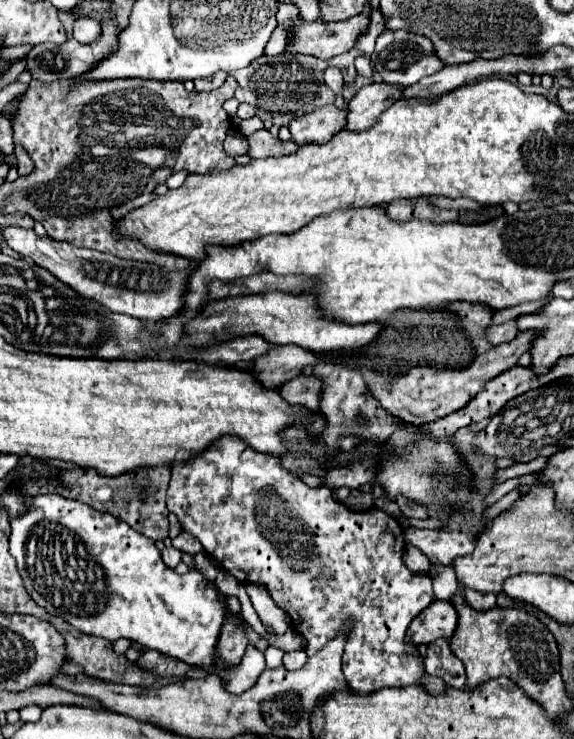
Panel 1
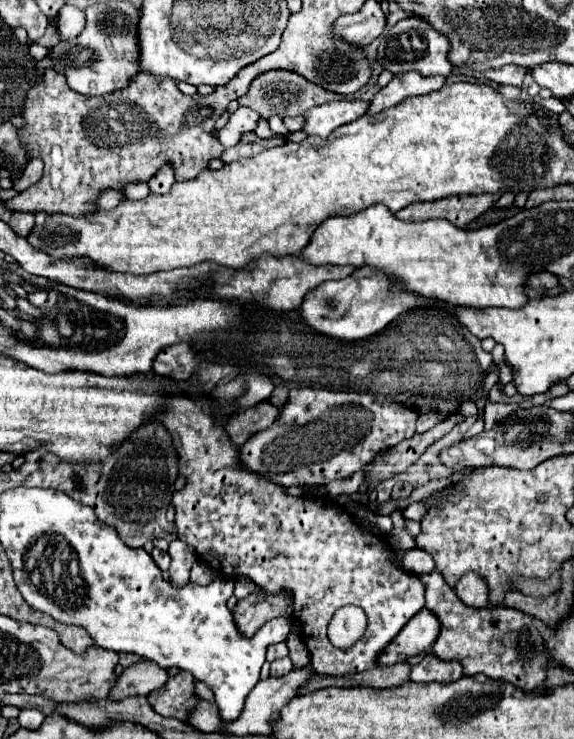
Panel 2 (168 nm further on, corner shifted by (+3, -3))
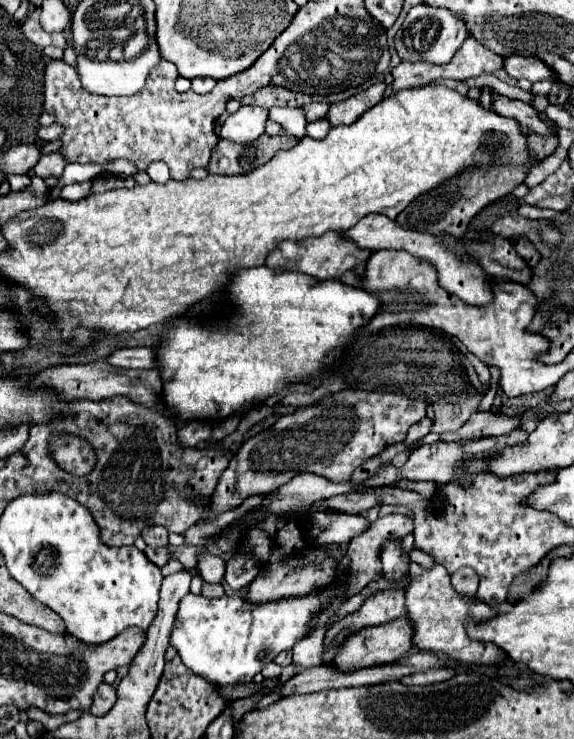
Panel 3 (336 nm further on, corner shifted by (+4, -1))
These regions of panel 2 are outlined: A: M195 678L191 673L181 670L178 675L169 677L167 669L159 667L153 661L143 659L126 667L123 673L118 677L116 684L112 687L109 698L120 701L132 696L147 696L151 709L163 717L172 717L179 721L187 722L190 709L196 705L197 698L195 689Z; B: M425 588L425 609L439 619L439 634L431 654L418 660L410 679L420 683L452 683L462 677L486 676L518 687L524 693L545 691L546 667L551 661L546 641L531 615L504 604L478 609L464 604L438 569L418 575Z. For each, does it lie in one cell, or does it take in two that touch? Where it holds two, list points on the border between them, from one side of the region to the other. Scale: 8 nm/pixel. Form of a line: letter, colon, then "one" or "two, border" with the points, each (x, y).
A: two, border (169, 677), (160, 688), (156, 688), (146, 695)
B: two, border (432, 653), (442, 659), (456, 660), (461, 665), (464, 675)

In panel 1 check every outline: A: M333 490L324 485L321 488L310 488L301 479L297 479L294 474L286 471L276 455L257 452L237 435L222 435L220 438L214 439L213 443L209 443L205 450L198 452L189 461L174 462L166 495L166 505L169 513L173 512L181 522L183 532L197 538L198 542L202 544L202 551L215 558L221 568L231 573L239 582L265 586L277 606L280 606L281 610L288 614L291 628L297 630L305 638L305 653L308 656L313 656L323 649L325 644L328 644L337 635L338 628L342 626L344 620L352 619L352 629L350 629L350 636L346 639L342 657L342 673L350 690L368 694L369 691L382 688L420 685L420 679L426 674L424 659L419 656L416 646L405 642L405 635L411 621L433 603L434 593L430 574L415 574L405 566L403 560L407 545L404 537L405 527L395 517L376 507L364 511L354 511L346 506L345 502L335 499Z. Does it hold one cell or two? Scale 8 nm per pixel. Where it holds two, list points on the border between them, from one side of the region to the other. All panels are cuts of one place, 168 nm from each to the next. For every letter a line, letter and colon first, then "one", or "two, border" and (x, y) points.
A: one

